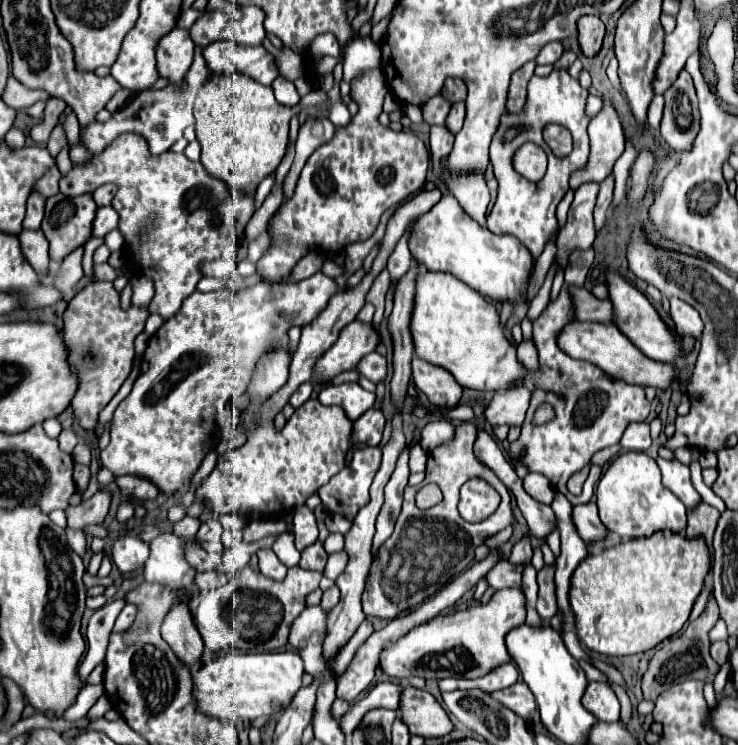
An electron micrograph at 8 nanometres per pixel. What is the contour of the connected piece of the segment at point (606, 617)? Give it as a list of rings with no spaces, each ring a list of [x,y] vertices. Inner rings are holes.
[[[657,531],[649,537],[623,541],[585,557],[571,577],[569,603],[577,621],[577,637],[587,649],[619,657],[645,653],[681,631],[697,601],[711,567],[703,537]]]

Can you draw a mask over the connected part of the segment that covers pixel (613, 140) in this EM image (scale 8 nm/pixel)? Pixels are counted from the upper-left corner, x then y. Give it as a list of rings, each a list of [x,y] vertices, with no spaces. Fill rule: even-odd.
[[[593,88],[589,93],[597,95],[603,101],[603,107],[589,123],[589,139],[591,139],[589,165],[585,173],[573,173],[573,177],[569,179],[569,186],[573,191],[587,181],[601,183],[611,173],[617,157],[623,153],[625,147],[625,133],[615,103]]]

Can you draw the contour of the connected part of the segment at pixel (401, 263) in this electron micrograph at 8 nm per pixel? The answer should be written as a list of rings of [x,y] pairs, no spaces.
[[[413,223],[407,227],[407,231],[403,233],[403,237],[399,239],[397,247],[393,249],[393,253],[389,255],[387,261],[387,271],[390,273],[391,281],[397,283],[399,277],[409,269],[411,265],[411,251],[409,251],[409,235],[413,231]]]

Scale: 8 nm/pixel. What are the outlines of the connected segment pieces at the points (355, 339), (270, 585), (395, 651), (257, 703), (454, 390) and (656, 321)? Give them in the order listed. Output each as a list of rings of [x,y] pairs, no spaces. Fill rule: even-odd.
[[[355,319],[353,323],[341,329],[337,343],[317,361],[315,379],[319,383],[325,383],[329,381],[329,377],[341,371],[355,369],[361,357],[373,353],[379,343],[381,343],[379,329],[373,329],[371,323]]]
[[[245,567],[225,587],[195,595],[189,601],[189,609],[205,647],[211,653],[229,653],[233,649],[275,651],[287,645],[291,625],[307,607],[305,597],[319,587],[319,579],[319,571],[291,567],[287,571],[285,581],[279,583],[269,581],[261,573],[255,573],[249,567]]]
[[[501,589],[493,595],[487,605],[477,605],[465,611],[455,611],[453,615],[435,617],[433,621],[419,625],[409,631],[399,641],[391,643],[381,657],[381,669],[405,681],[409,675],[423,679],[443,679],[443,677],[465,677],[477,679],[499,665],[511,663],[505,633],[525,623],[525,595],[521,589]]]
[[[295,651],[281,653],[229,653],[193,673],[197,707],[217,719],[255,721],[259,717],[281,713],[291,705],[295,693],[303,687],[305,665]]]
[[[421,357],[413,359],[413,379],[415,385],[425,393],[429,403],[459,403],[463,387],[457,385],[455,377]]]
[[[605,271],[607,273],[607,283],[609,283],[609,299],[613,301],[615,307],[615,325],[621,329],[621,333],[625,333],[649,359],[653,361],[661,361],[661,363],[675,363],[677,357],[689,355],[695,349],[697,339],[693,337],[681,337],[677,331],[669,329],[661,315],[657,313],[657,309],[653,307],[653,303],[639,291],[635,289],[629,281],[625,281],[623,277],[619,277],[617,273]]]

